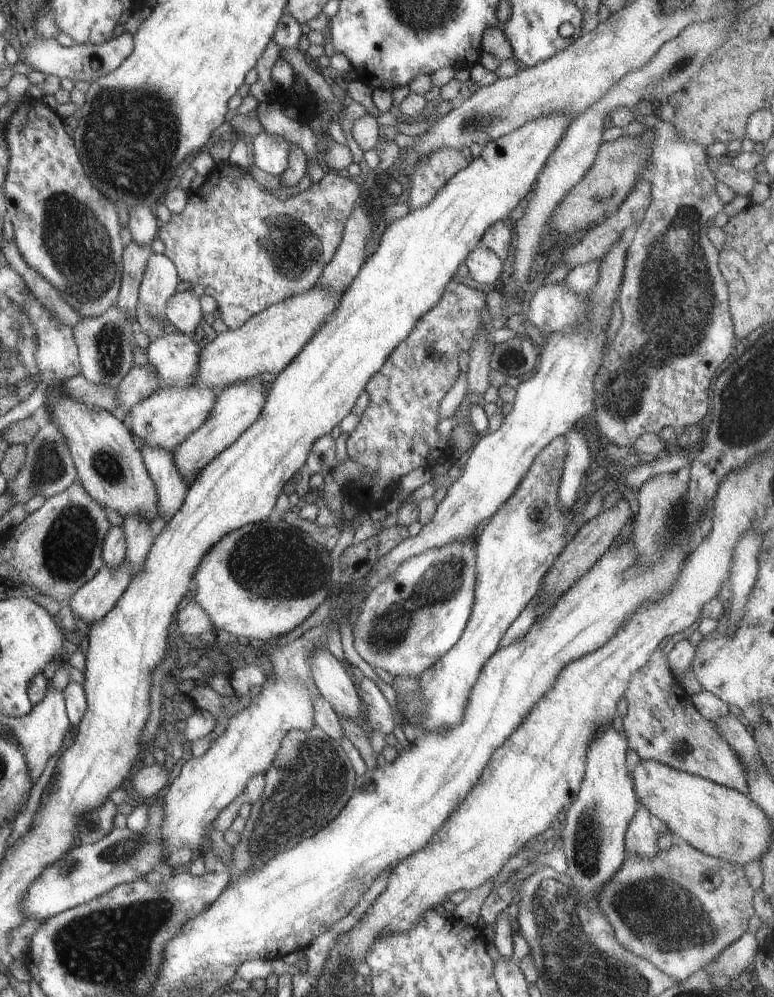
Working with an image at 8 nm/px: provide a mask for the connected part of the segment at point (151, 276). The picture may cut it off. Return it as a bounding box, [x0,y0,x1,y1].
[136,252,180,342]

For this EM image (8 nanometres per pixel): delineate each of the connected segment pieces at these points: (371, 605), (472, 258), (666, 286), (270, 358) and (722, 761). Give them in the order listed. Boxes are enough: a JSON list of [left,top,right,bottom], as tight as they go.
[[352,540,476,677],[465,247,503,284],[590,116,736,447],[195,284,341,390],[623,645,748,794]]

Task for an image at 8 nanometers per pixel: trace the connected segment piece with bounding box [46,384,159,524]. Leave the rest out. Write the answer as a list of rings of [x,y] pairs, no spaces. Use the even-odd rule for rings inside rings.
[[[61,386],[47,388],[47,410],[50,422],[66,437],[81,485],[104,508],[112,508],[124,517],[129,514],[142,515],[152,524],[159,517],[156,487],[133,434],[114,414],[61,393]]]

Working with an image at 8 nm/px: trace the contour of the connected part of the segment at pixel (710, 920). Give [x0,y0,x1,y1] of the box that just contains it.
[595,841,755,981]

